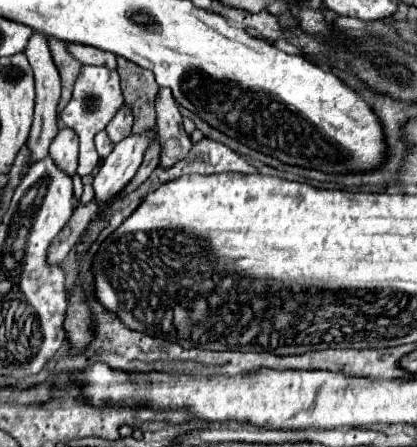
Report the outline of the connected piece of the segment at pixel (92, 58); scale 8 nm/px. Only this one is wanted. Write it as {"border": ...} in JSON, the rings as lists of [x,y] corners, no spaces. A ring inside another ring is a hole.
{"border":[[[65,42],[69,54],[79,60],[81,64],[99,64],[99,66],[107,66],[107,68],[117,68],[115,56],[111,56],[111,52],[103,52],[99,48],[91,48],[91,46],[83,46],[83,44],[71,44]]]}

